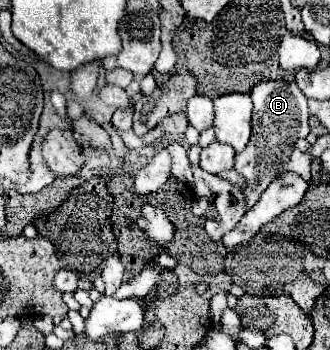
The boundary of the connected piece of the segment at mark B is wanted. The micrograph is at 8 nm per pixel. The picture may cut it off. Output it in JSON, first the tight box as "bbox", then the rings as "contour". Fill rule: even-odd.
{"bbox":[234,81,308,209],"contour":[[[262,81],[252,93],[254,113],[252,113],[252,137],[242,153],[236,155],[234,169],[246,179],[242,193],[246,193],[246,209],[258,201],[270,181],[278,175],[278,171],[290,161],[290,155],[296,147],[298,139],[306,139],[308,129],[308,103],[296,83],[286,81]]]}

